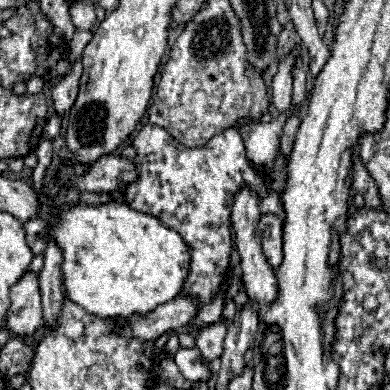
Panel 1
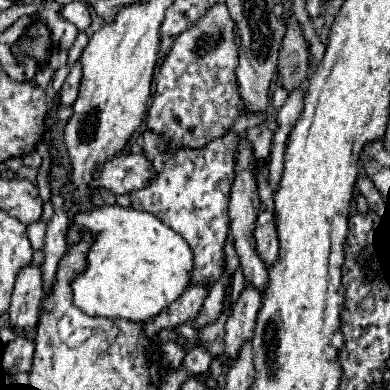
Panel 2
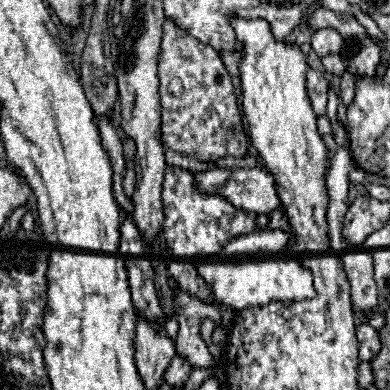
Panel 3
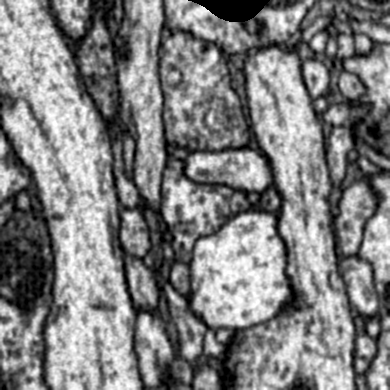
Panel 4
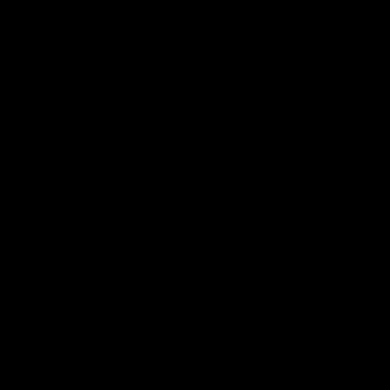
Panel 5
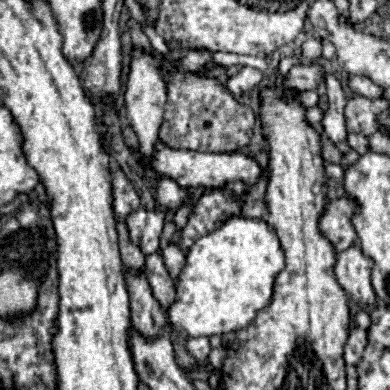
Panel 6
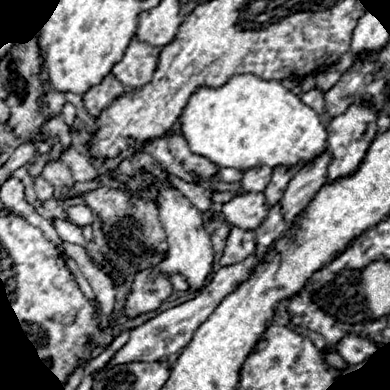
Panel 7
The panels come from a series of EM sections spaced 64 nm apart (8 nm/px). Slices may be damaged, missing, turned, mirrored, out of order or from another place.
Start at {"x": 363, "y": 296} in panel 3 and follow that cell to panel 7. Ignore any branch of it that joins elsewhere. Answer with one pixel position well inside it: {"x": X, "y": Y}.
{"x": 157, "y": 26}

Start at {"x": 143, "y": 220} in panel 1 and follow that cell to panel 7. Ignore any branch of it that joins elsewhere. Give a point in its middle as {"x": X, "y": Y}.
{"x": 248, "y": 120}

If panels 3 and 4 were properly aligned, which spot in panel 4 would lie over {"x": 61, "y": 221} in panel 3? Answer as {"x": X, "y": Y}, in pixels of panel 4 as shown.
{"x": 59, "y": 204}

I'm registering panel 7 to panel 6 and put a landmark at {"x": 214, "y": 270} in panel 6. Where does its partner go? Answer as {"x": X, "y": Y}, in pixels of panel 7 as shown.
{"x": 244, "y": 135}

